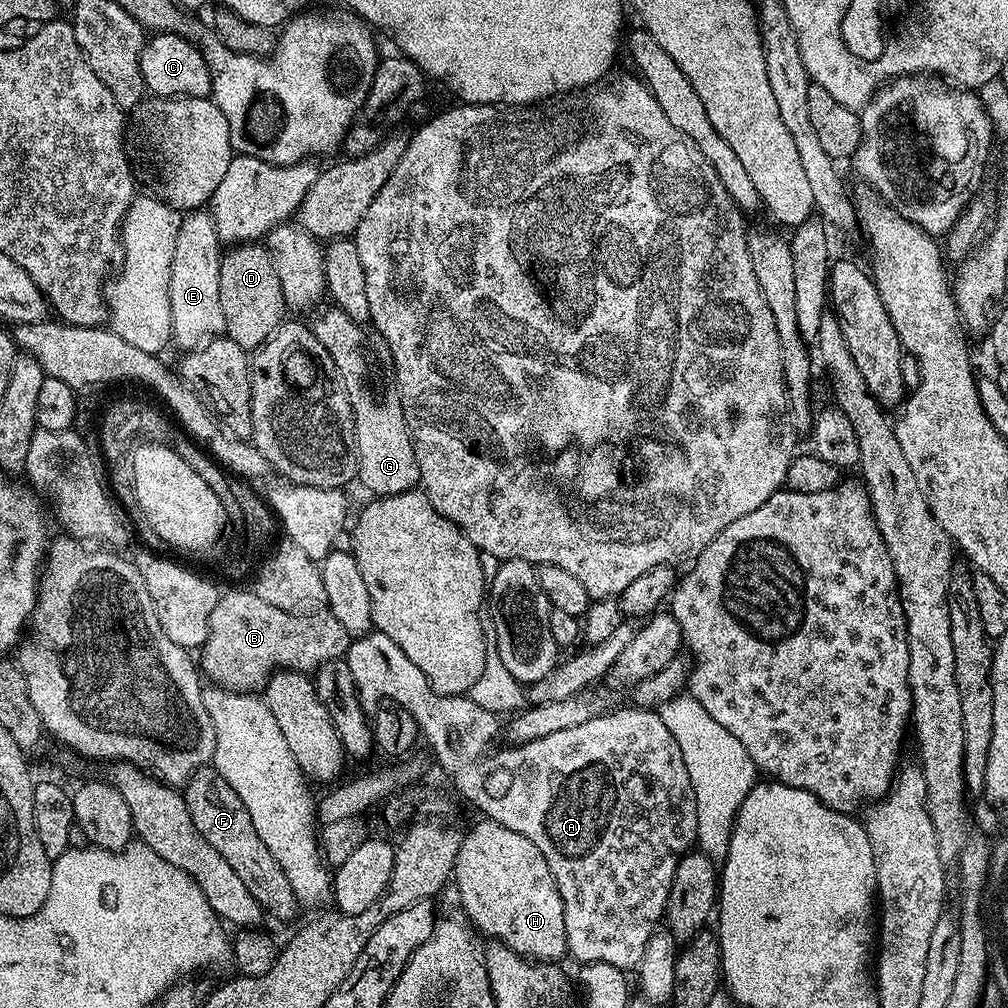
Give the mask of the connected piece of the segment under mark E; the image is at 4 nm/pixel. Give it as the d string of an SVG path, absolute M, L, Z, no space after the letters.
M189 211L178 226L178 238L174 240L174 262L170 262L172 340L180 350L199 348L224 332L222 302L218 302L221 255L222 245L211 211Z

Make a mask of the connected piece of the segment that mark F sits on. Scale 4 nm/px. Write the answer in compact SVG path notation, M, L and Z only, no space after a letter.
M212 770L198 771L183 785L182 795L198 834L202 834L202 838L206 838L206 842L210 842L210 846L214 846L214 850L222 854L224 861L230 865L230 870L234 870L234 874L242 878L246 890L250 890L265 913L276 920L294 919L298 901L290 880L286 878L282 866L278 866L274 854L266 850L266 842L258 838L254 822L250 822L250 810L242 806L242 798L234 794L226 778L217 776Z

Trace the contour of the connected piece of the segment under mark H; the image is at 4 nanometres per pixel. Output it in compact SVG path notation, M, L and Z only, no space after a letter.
M487 818L479 822L464 832L458 846L454 888L456 884L463 915L477 933L485 932L519 956L533 962L563 961L568 952L566 922L562 898L546 858L530 838Z

